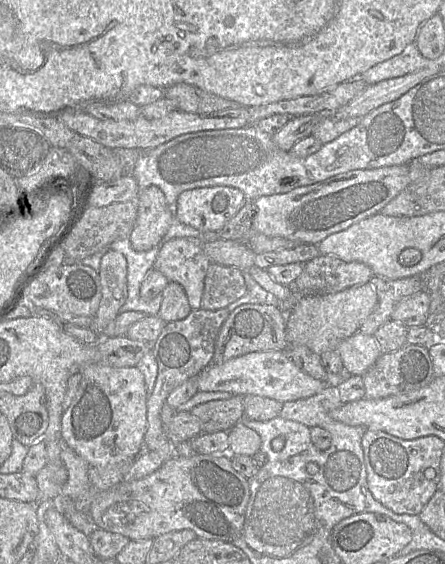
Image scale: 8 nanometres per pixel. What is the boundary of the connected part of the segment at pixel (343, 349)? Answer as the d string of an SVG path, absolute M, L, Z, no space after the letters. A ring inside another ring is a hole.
M356 332L343 340L336 351L340 355L344 373L363 376L382 355L374 335Z

